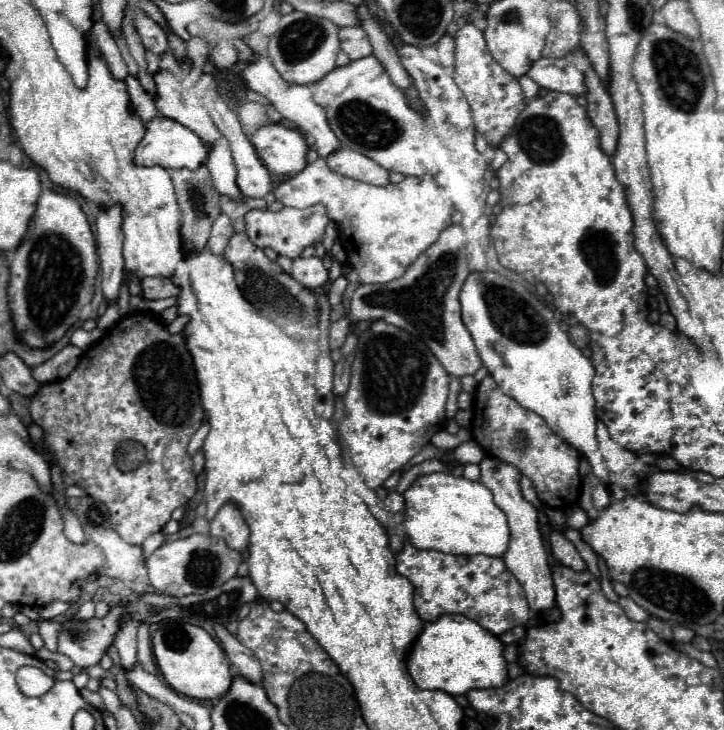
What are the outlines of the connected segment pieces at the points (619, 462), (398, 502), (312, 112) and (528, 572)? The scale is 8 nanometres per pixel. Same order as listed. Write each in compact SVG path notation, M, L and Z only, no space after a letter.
M615 448L613 452L605 454L605 462L607 462L609 470L613 472L613 476L621 476L623 468L625 468L627 464L631 464L633 460L635 460L635 458L633 458L633 452L627 452L627 450L623 450L623 448Z
M389 492L385 498L385 506L389 508L389 512L399 512L403 510L403 496L397 492Z
M259 56L259 58L251 60L251 62L243 68L241 76L243 76L243 82L247 84L247 88L251 88L251 90L263 94L263 96L275 106L275 110L281 114L283 119L297 124L297 130L305 136L309 146L315 146L310 148L314 149L319 156L325 158L327 154L331 154L333 150L337 150L337 148L341 146L341 142L335 138L335 134L331 132L331 128L329 128L329 124L327 124L325 110L313 102L313 96L311 96L309 86L287 84L287 82L277 74L277 70L275 70L273 64L269 62L269 58L265 58L265 56L261 58L261 56Z
M493 456L483 458L479 466L481 466L481 482L493 492L495 504L505 512L505 516L509 520L511 540L509 540L509 548L507 548L503 560L505 560L507 570L511 570L511 574L515 574L515 578L523 586L529 608L535 614L529 624L537 622L537 618L541 618L543 614L549 616L549 620L557 620L559 612L555 610L555 590L553 590L551 570L549 570L549 564L547 564L547 550L545 550L541 534L539 534L537 510L535 510L533 504L529 504L521 496L521 490L519 490L521 474L519 474L519 470L511 464L501 462L499 458L493 458Z

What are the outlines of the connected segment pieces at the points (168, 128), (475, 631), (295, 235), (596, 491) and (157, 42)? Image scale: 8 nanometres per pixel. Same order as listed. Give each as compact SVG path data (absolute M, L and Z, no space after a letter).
M157 116L151 122L147 122L147 132L141 144L135 150L135 164L139 166L163 166L163 168L187 168L187 170L197 170L199 166L205 164L209 156L209 146L189 128L183 124Z
M443 614L435 622L427 622L423 626L421 634L415 638L413 646L407 652L405 664L407 664L407 672L411 674L411 678L419 688L443 690L451 696L459 696L473 688L497 688L507 682L507 668L505 668L507 662L501 652L503 652L501 640L495 634L483 630L475 620L469 620L461 614Z
M315 204L309 208L287 208L285 206L277 212L263 208L263 210L251 210L245 214L245 226L247 226L245 234L251 238L251 242L259 248L273 248L279 256L285 256L291 260L299 258L307 246L321 242L327 224L329 224L329 218L327 218L327 210L323 204Z
M595 486L593 488L593 504L597 506L597 510L603 510L609 504L609 500L611 500L611 496L609 496L607 486Z
M139 8L135 10L135 26L137 26L141 42L143 42L143 46L147 50L155 52L157 56L161 56L161 54L165 54L169 50L167 34L163 32L163 28L159 24L155 24L149 16L145 16Z

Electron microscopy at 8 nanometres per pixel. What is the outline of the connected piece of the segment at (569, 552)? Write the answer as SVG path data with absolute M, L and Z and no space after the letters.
M553 530L553 532L551 532L549 544L551 544L553 556L555 556L561 564L565 564L565 566L569 566L569 568L573 568L573 570L585 570L585 568L587 568L585 562L583 562L583 558L579 556L577 548L561 534L561 530Z

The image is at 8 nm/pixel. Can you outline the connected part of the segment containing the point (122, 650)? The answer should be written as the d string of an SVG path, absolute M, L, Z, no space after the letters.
M123 618L123 630L115 634L115 646L121 656L121 666L131 668L137 660L137 622L131 622L131 618Z

